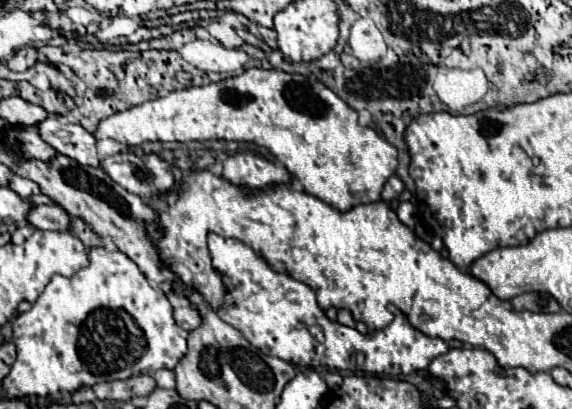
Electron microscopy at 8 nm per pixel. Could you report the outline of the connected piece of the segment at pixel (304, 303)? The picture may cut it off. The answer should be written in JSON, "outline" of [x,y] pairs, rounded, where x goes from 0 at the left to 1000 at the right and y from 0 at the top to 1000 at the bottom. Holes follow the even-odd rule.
{"outline":[[[376,570],[365,575],[362,594],[372,653],[390,667],[390,692],[400,702],[393,746],[379,760],[379,770],[393,790],[418,804],[442,848],[467,868],[481,868],[519,897],[554,902],[565,892],[593,907],[642,907],[694,922],[698,912],[712,917],[722,907],[743,907],[760,873],[785,856],[774,829],[757,829],[729,809],[705,765],[694,765],[680,800],[642,819],[631,819],[624,804],[610,804],[596,790],[582,790],[554,746],[551,716],[540,697],[516,687],[505,672],[474,663],[439,604]],[[547,800],[565,809],[565,834],[547,819]]]}

